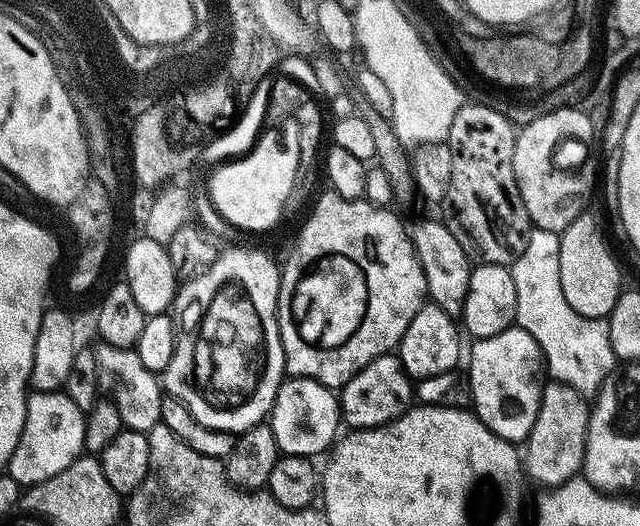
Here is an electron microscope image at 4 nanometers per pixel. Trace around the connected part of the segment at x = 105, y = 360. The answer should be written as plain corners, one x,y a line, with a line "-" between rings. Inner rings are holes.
98,344
95,349
97,379
100,392
112,400
126,428
147,432
160,424
163,389
156,374
149,372
141,357
130,349

